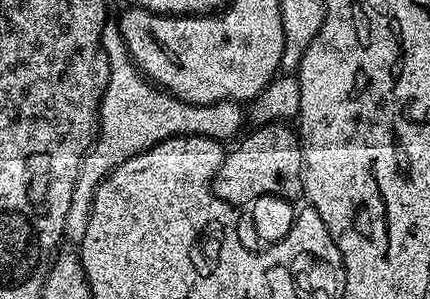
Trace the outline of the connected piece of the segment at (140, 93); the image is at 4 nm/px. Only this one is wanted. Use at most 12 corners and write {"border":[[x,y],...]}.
{"border":[[119,22],[104,24],[110,73],[78,169],[64,239],[86,237],[98,185],[162,141],[241,134],[246,111],[183,103],[141,75]]}

